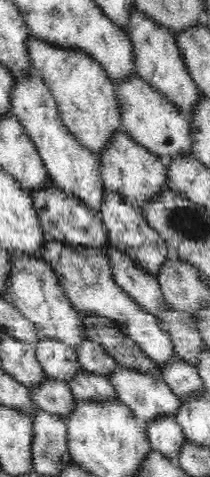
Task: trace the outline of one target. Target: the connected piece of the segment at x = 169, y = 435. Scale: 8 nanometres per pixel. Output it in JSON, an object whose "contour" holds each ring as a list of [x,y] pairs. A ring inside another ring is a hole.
{"contour":[[[162,416],[145,426],[151,447],[166,458],[178,461],[185,434],[174,416]]]}

